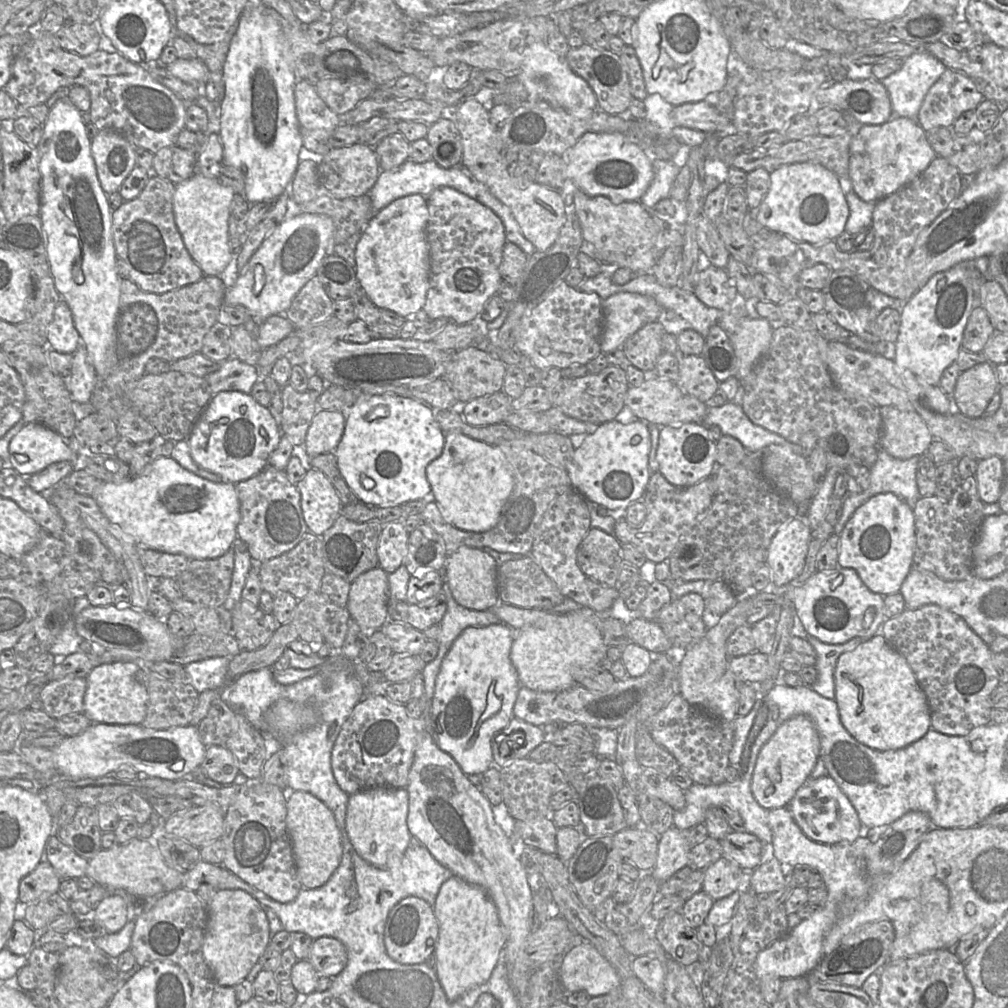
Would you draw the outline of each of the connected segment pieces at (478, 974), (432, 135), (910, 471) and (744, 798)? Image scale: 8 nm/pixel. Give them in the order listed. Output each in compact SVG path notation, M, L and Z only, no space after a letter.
M456 875L440 887L433 910L439 934L429 963L434 967L448 1000L455 1001L468 990L488 982L505 946L506 935L489 894Z
M448 116L428 126L426 138L432 148L432 160L450 169L462 164L462 139L455 123Z
M880 445L877 449L877 460L870 468L869 487L859 494L847 493L843 498L842 514L833 526L834 533L837 535L840 535L843 531L855 510L876 494L883 492L894 493L912 509L921 497L916 481L919 456L898 459L889 455Z
M749 768L734 783L722 783L718 785L693 784L685 791L685 806L680 811L675 811L673 826L680 829L689 829L697 824L704 823L705 812L710 807L729 806L737 811L744 821L745 831L755 835L763 845L772 842L772 831L768 824L768 811L761 807L755 800L751 791L751 781L754 769Z

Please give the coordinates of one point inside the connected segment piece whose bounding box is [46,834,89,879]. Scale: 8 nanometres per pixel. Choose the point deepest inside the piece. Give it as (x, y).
(67, 864)

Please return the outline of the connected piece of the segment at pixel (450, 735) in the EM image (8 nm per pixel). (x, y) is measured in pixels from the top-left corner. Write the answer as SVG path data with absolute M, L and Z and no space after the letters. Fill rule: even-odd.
M503 622L467 627L442 660L431 707L434 738L438 747L448 753L466 775L483 774L493 765L492 738L514 717L513 708L521 686L510 659L516 632ZM491 685L501 700L501 708L481 722Z

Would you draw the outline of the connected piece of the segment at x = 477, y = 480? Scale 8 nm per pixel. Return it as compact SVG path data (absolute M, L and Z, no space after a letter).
M459 432L445 433L443 451L426 467L426 477L443 519L458 529L472 532L486 532L497 525L502 507L514 486L511 465L497 445L478 441Z

